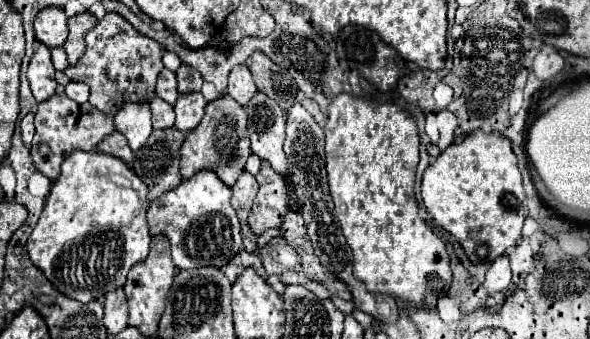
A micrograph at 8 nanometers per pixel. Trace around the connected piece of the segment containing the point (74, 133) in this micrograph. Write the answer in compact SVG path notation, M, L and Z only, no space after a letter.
M65 93L53 95L47 101L39 103L39 109L35 113L35 137L33 137L33 147L31 147L31 157L33 165L37 171L41 171L45 177L55 181L59 177L59 167L61 163L75 151L95 151L99 141L107 137L109 133L115 133L115 123L113 115L99 113L97 107L91 103L77 105L73 99L69 99Z

